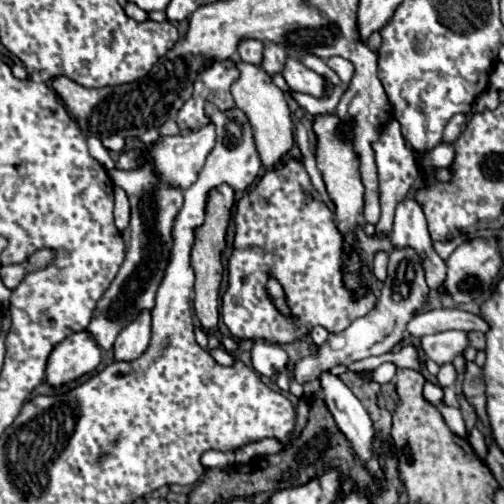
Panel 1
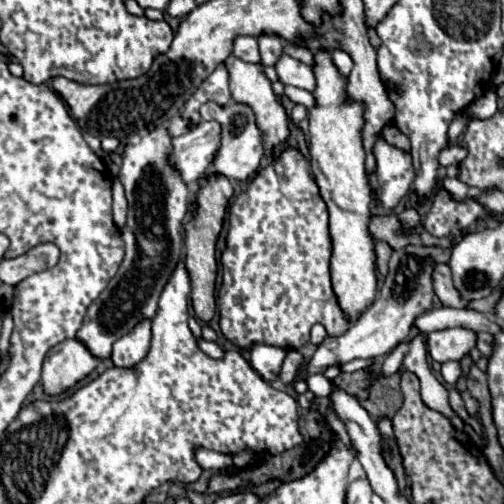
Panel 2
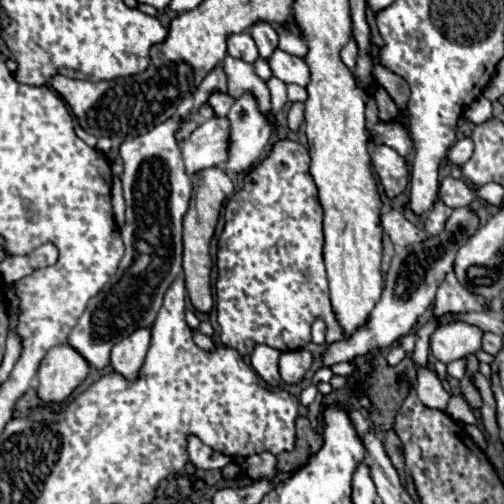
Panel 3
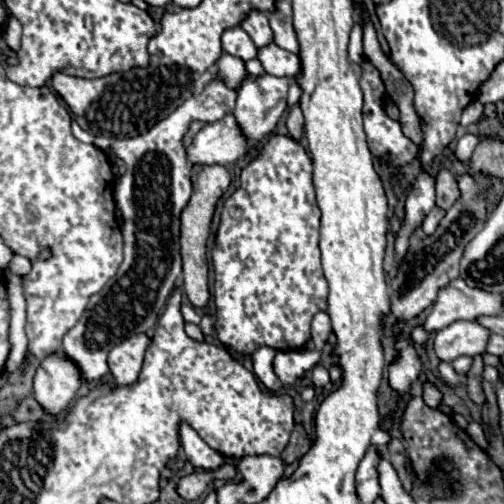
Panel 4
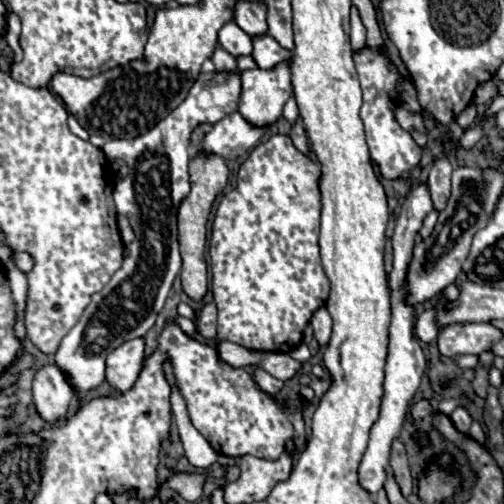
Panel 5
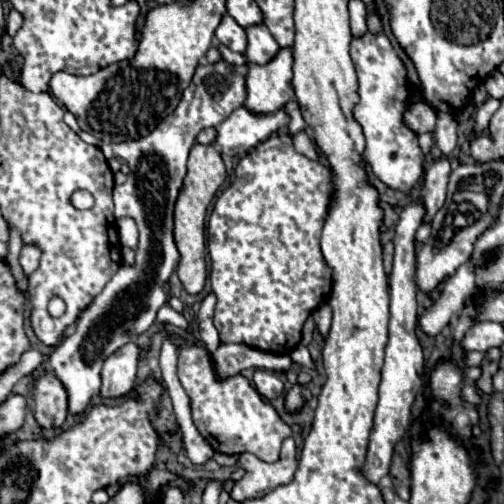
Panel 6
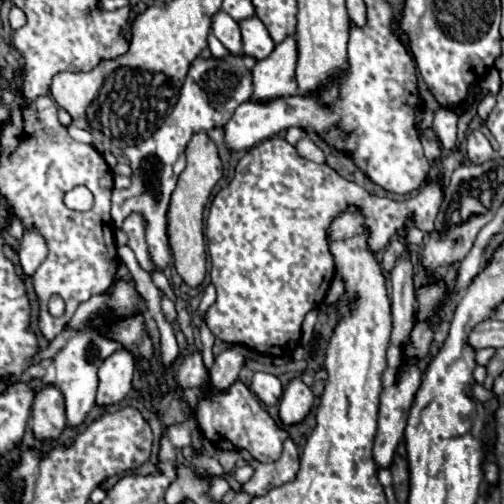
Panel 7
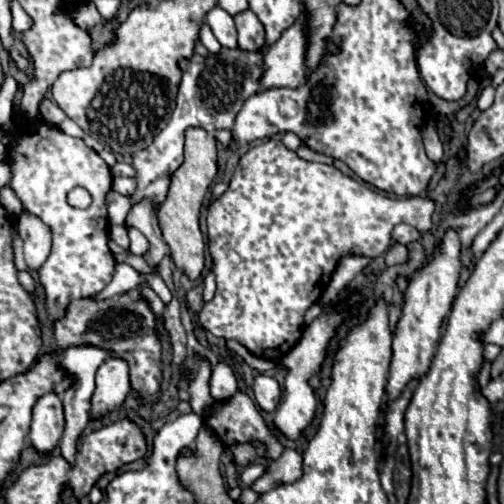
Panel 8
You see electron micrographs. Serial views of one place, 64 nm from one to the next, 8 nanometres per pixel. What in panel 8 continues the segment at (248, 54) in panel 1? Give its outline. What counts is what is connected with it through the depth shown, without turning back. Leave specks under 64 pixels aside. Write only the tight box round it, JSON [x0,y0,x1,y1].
[206,6,236,48]

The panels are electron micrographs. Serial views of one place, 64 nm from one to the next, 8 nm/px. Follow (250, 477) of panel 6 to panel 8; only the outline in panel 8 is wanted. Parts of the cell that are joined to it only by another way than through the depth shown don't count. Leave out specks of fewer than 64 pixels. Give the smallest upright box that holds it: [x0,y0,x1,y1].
[252,450,302,492]

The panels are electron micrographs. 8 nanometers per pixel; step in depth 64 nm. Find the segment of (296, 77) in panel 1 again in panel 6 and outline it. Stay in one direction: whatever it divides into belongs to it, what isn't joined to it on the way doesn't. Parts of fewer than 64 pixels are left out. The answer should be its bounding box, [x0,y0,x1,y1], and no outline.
[246,24,280,64]

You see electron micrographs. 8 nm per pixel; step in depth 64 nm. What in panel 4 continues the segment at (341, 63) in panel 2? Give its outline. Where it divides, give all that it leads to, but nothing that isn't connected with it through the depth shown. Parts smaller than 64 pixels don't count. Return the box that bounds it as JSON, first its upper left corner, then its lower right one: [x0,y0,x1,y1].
[348,22,364,64]

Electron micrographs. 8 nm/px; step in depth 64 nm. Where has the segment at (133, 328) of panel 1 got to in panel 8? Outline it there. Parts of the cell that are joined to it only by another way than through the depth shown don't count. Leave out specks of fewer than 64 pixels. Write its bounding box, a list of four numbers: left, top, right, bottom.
[90,358,128,418]

